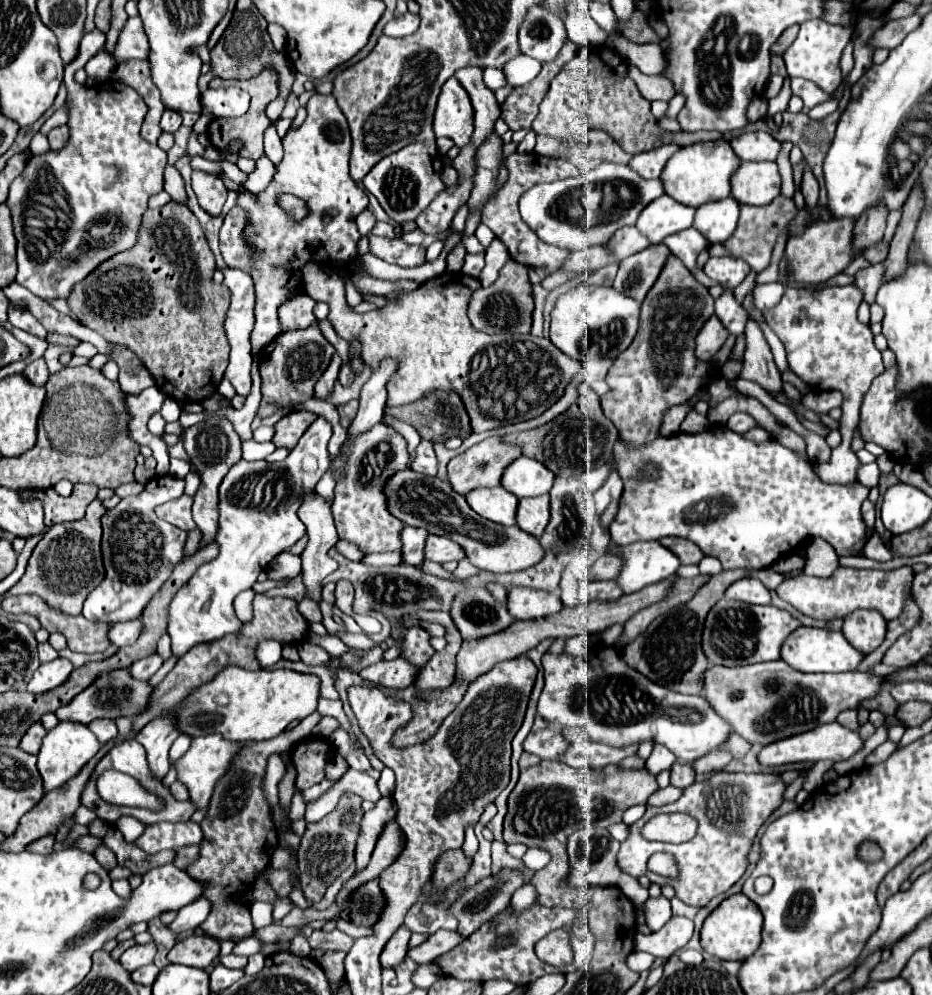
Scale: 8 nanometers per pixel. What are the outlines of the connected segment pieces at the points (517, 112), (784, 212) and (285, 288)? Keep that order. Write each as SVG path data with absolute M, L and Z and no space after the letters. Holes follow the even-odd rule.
M566 40L560 54L552 62L544 62L542 72L538 74L538 78L534 78L534 82L512 90L512 94L502 104L502 118L506 120L510 130L520 130L520 128L532 126L532 122L538 114L538 106L544 100L552 78L562 70L562 66L568 60L572 60L576 56L576 52L578 52L578 46L572 40Z
M778 196L774 202L770 202L770 206L740 206L740 222L736 232L724 244L710 246L708 252L710 256L742 258L750 264L750 268L754 268L756 272L762 272L770 264L770 256L772 256L772 248L774 248L778 232L788 228L790 234L798 234L798 230L804 230L806 218L808 218L808 212L806 210L798 212L794 202L784 196Z
M314 94L308 102L308 118L306 122L294 130L288 132L282 138L284 144L284 160L276 166L276 176L272 180L272 184L268 186L266 192L258 194L258 204L254 204L254 200L248 194L240 194L238 196L238 206L242 206L242 210L248 210L250 218L252 218L252 226L246 230L250 234L250 240L256 244L256 248L262 252L256 260L256 266L252 270L252 278L254 278L254 286L256 286L256 326L252 330L252 354L256 354L260 348L264 348L268 342L272 342L278 334L280 334L280 326L278 326L278 306L288 298L288 294L300 294L302 292L302 272L300 268L306 262L322 262L322 264L342 264L344 268L348 268L348 272L352 274L352 280L356 284L356 290L360 292L372 292L378 296L386 296L394 290L414 290L418 286L418 282L412 280L400 280L400 282L384 282L384 280L374 280L368 278L366 274L360 274L360 260L358 260L358 250L356 250L356 242L360 240L360 234L356 230L356 216L360 212L364 212L368 208L368 196L366 192L350 178L350 170L348 170L348 158L350 158L350 150L352 150L352 138L350 138L350 130L348 130L348 122L346 116L342 114L342 110L338 108L336 100L332 96L324 96L324 94ZM282 194L292 194L298 196L300 200L306 202L308 214L296 222L292 220L286 210L280 206L280 196Z

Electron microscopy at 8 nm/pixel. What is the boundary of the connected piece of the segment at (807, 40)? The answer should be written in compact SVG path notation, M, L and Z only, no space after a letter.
M806 20L800 24L798 38L794 44L784 52L784 62L788 68L788 76L800 76L810 82L814 82L818 88L822 88L826 94L832 94L840 82L842 82L842 70L840 70L840 58L842 50L848 46L852 40L854 30L848 26L838 26L838 24L828 24L824 20Z

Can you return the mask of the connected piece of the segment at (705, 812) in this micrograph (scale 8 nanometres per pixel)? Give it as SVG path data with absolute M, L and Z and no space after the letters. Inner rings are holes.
M716 772L716 774L712 774L712 778L708 778L704 782L694 782L692 786L688 786L684 790L682 798L678 802L674 802L674 804L646 806L646 814L628 828L628 838L620 844L620 852L618 852L618 866L620 866L620 870L630 874L630 876L634 876L634 878L648 876L650 882L656 882L660 886L670 884L676 890L676 898L680 898L682 902L686 902L690 906L700 908L696 918L694 918L694 924L696 924L694 936L686 944L686 948L700 950L700 928L702 928L702 922L706 920L706 916L722 900L726 900L730 896L730 892L726 892L726 890L732 884L736 884L742 878L742 874L746 872L746 866L748 866L746 854L748 854L748 850L752 846L752 840L754 840L758 828L764 824L764 820L784 802L782 800L784 788L786 786L784 786L784 782L780 780L778 774L742 774L742 772L730 774L730 772ZM662 812L686 812L686 814L694 816L698 820L696 836L692 840L684 842L684 844L646 842L640 836L640 828L652 816L662 814ZM658 850L672 852L676 856L676 860L684 866L684 876L680 876L678 880L670 880L670 878L664 878L664 876L658 876L658 874L650 872L646 868L646 862L648 862L650 854L654 854Z

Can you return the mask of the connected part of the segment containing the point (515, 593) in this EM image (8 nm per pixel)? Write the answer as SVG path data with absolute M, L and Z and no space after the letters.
M510 588L506 608L514 620L540 620L562 610L560 598L534 588Z

